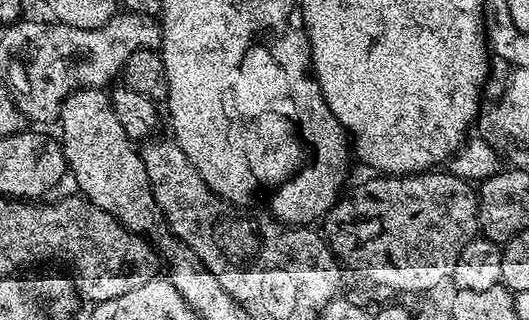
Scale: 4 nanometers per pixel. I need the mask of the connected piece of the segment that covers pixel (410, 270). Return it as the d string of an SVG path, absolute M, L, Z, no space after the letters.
M453 173L372 175L328 210L322 233L345 266L361 269L388 289L424 293L451 278L462 247L477 236L479 216L477 190Z

